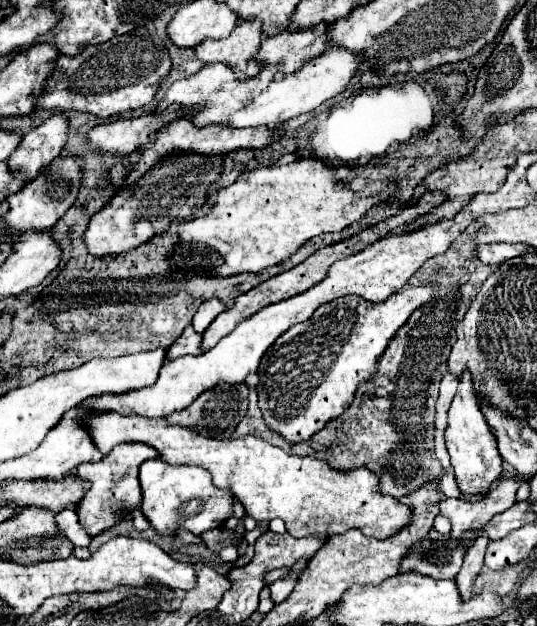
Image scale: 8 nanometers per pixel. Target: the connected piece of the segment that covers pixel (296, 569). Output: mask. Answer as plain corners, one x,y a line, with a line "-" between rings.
302,558
300,562
296,562
296,564
290,568
290,574
286,574
284,578
280,578
280,580
276,580
274,584
268,586
274,604
280,604
280,602
282,602
282,600
292,592
294,584
296,584
296,580
298,580
298,574
306,568
306,564
308,564
308,560

